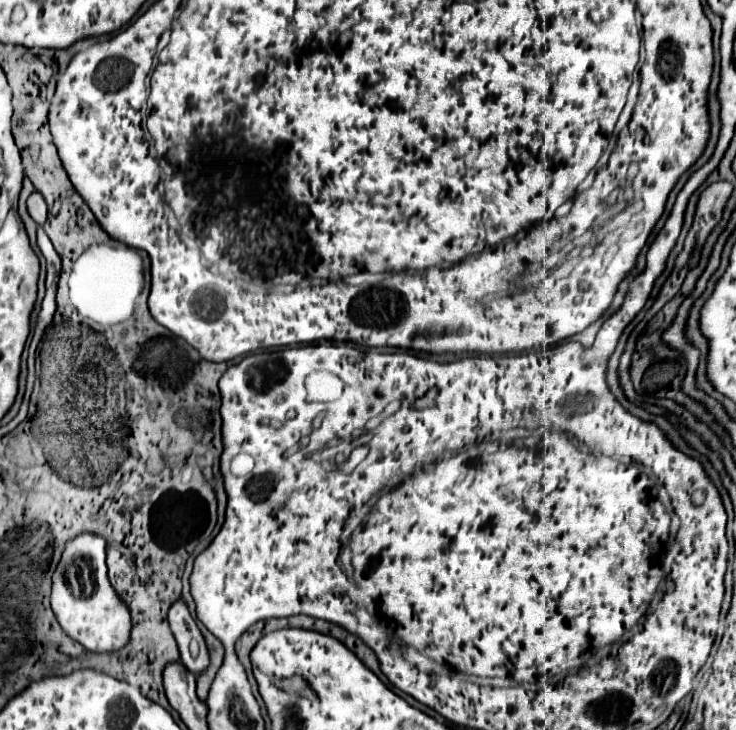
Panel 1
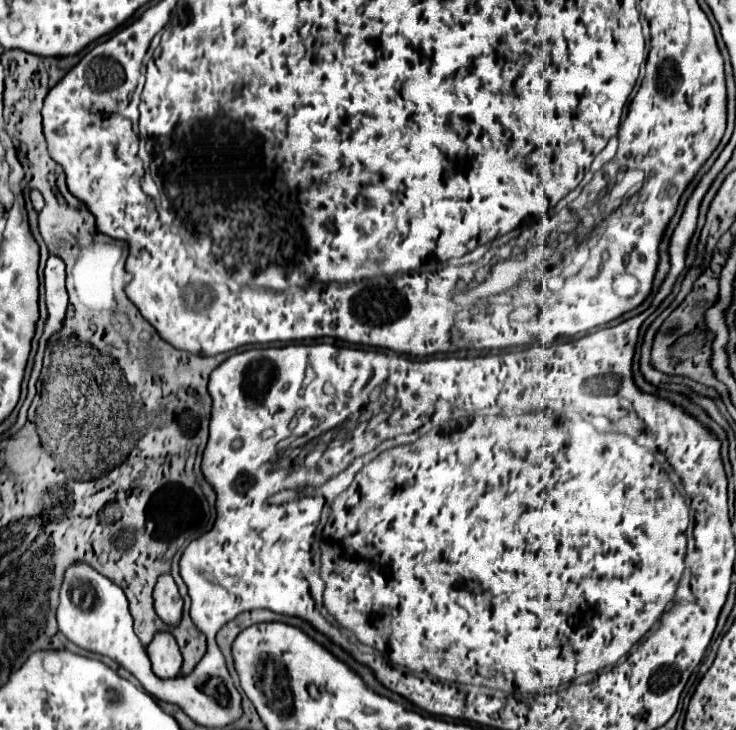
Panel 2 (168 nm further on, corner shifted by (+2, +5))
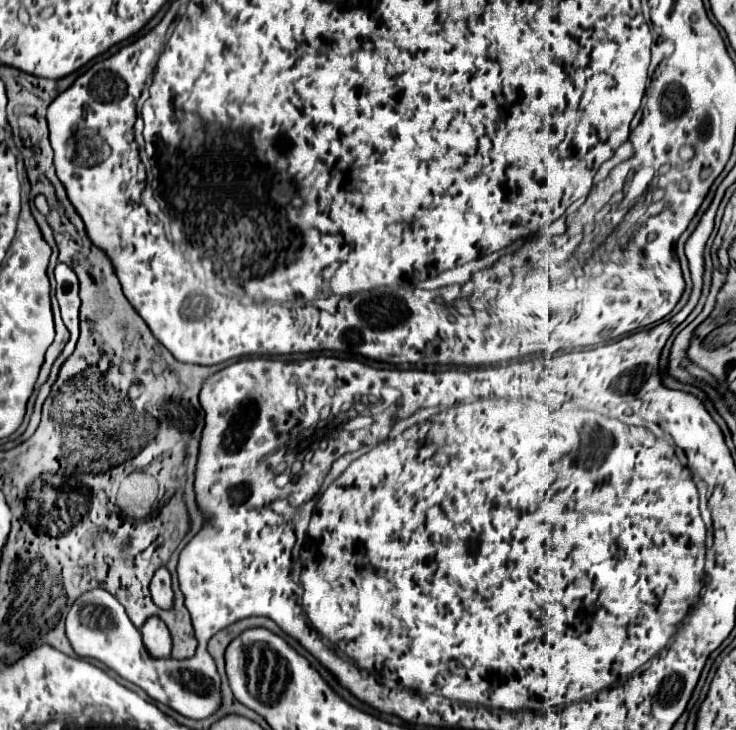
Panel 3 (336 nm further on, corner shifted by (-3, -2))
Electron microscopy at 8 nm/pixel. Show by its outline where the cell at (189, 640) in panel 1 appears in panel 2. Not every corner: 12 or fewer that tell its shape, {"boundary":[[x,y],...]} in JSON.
{"boundary":[[171,574],[157,578],[155,612],[165,624],[181,620],[183,600]]}

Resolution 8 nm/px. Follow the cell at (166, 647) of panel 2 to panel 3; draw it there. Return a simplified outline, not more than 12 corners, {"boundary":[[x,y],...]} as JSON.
{"boundary":[[158,617],[146,621],[142,639],[154,659],[172,657],[170,631]]}

